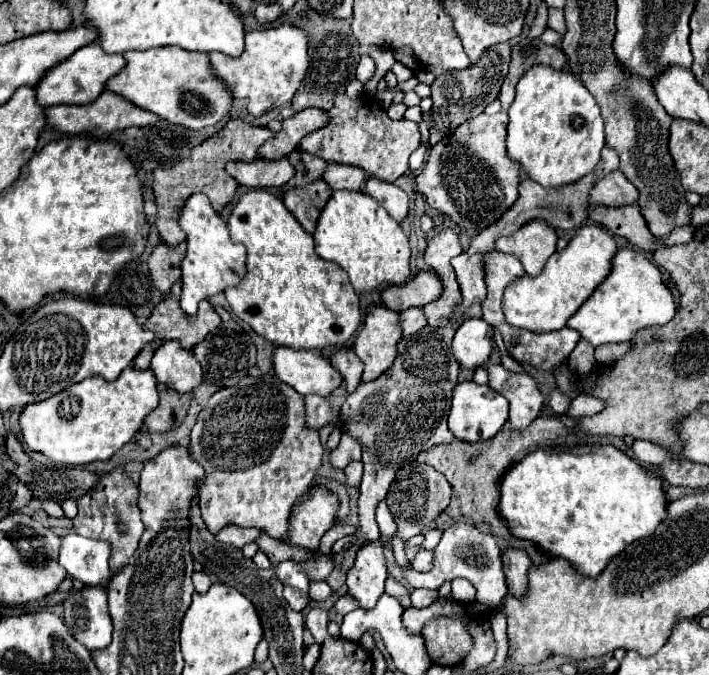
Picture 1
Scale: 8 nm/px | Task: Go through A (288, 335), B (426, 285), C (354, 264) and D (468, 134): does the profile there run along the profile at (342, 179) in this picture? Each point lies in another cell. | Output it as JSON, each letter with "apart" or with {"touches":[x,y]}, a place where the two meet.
{"A":"apart","B":"apart","C":{"touches":[348,190]},"D":"apart"}

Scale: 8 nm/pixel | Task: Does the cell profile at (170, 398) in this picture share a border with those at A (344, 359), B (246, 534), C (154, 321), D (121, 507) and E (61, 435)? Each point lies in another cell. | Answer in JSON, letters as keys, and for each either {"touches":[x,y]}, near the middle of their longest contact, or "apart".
{"A":"apart","B":"apart","C":"apart","D":"apart","E":{"touches":[156,407]}}

